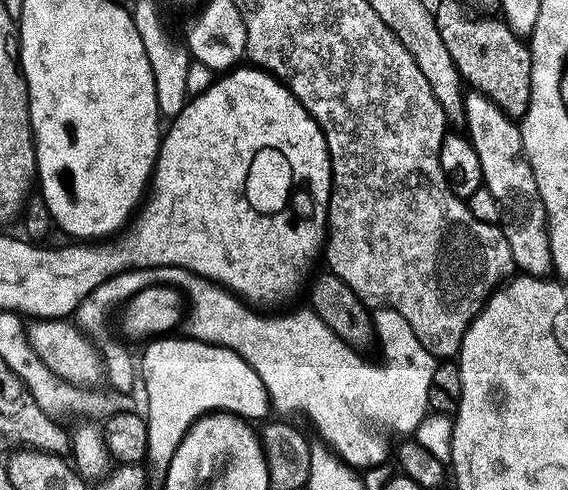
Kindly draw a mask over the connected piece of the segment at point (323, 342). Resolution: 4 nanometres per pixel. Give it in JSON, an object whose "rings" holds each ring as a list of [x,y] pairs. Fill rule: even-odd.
{"rings":[[[151,267],[145,271],[129,271],[123,275],[115,275],[112,279],[106,281],[108,287],[100,285],[98,289],[94,289],[93,293],[87,295],[86,299],[82,301],[82,305],[76,310],[74,316],[77,326],[88,336],[88,338],[95,342],[97,351],[99,354],[104,352],[104,313],[113,314],[113,311],[109,309],[108,303],[112,303],[112,299],[118,299],[122,304],[131,299],[132,296],[137,295],[139,291],[145,291],[147,287],[172,287],[174,290],[179,291],[186,300],[186,335],[187,338],[195,339],[198,342],[209,343],[212,346],[222,346],[228,350],[233,350],[234,353],[244,358],[246,364],[250,365],[250,368],[254,369],[255,373],[258,373],[266,389],[269,391],[269,397],[271,399],[271,406],[281,411],[281,416],[292,417],[288,415],[305,415],[310,422],[316,426],[316,431],[321,435],[323,442],[327,444],[334,454],[347,463],[349,467],[356,468],[361,473],[367,473],[371,467],[380,467],[388,459],[388,443],[384,440],[384,434],[387,432],[392,435],[406,435],[402,437],[415,436],[416,431],[422,425],[425,418],[430,414],[430,408],[428,402],[430,401],[430,389],[434,385],[434,373],[438,366],[438,360],[436,356],[429,353],[426,349],[426,345],[422,345],[422,341],[418,341],[418,333],[414,333],[414,329],[410,329],[410,321],[406,321],[406,317],[402,317],[398,313],[387,309],[380,309],[375,312],[374,322],[376,324],[376,334],[379,342],[384,342],[384,363],[385,367],[379,367],[376,363],[367,363],[364,359],[359,359],[357,352],[353,348],[349,347],[347,343],[342,342],[336,334],[334,334],[325,323],[318,316],[314,314],[311,309],[304,309],[304,311],[296,311],[293,315],[272,315],[276,313],[261,313],[255,306],[249,305],[245,300],[241,299],[239,295],[233,295],[227,287],[222,287],[218,283],[212,283],[209,279],[203,279],[201,275],[195,275],[192,271],[187,271],[181,267]]]}

